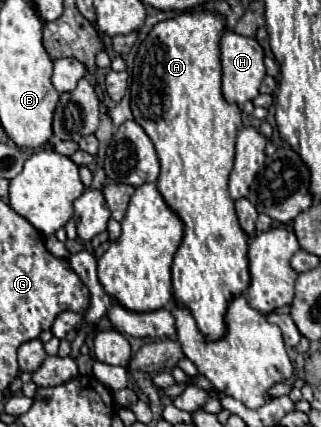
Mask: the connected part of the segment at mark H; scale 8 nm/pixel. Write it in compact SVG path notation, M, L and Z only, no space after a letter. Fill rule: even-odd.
M226 32L222 36L222 94L228 102L236 102L242 106L246 100L254 100L258 96L258 88L266 76L264 68L264 50L256 38L248 38L236 32Z

